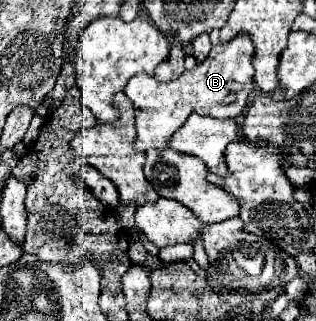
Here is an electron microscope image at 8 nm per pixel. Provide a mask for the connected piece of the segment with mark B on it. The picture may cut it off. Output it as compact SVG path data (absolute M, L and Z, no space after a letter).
M234 38L232 42L218 44L212 48L206 62L184 72L172 82L158 82L154 76L136 74L128 80L124 92L136 106L136 140L134 148L146 152L150 148L168 148L168 138L188 120L192 112L212 114L212 118L238 118L246 110L252 80L252 42L248 38Z

